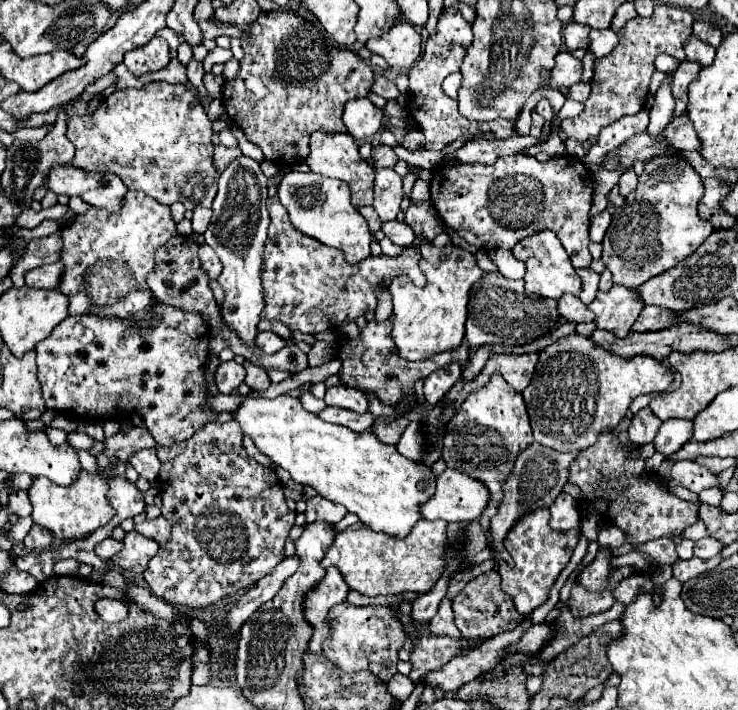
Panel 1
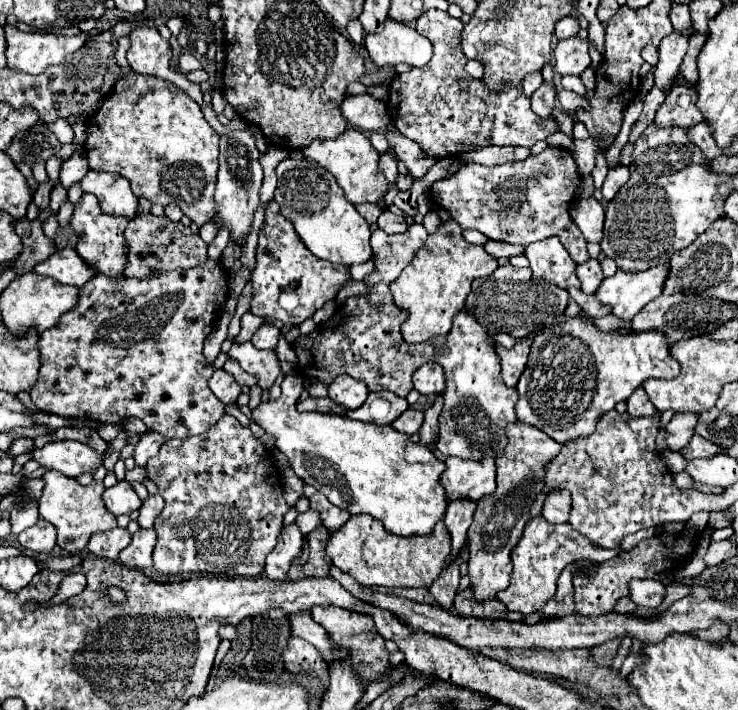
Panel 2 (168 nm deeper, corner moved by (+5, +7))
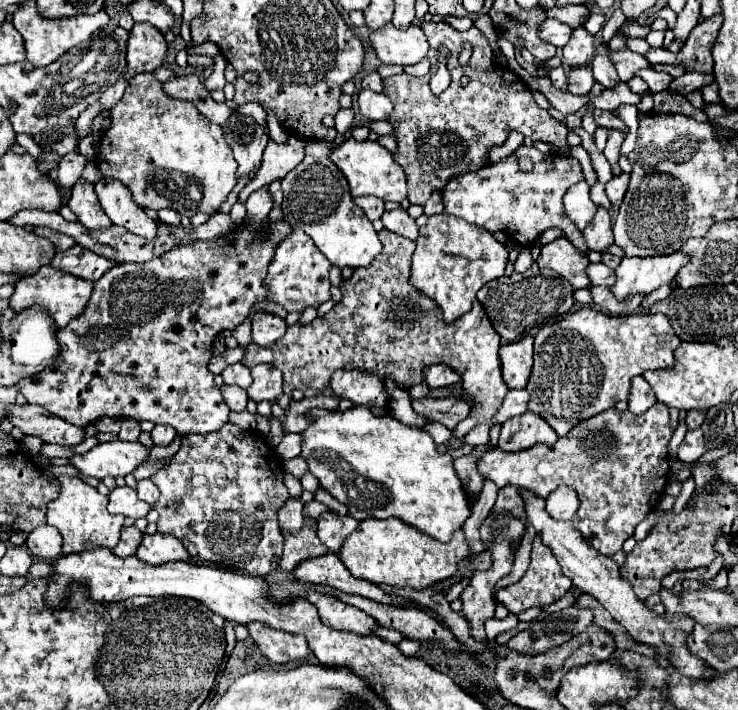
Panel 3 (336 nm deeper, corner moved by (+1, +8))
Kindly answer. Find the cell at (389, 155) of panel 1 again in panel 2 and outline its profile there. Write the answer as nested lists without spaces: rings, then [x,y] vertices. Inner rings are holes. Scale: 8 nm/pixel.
[[[385,152],[385,154],[379,154],[379,168],[381,168],[381,172],[385,174],[385,178],[389,180],[389,184],[391,186],[395,186],[395,180],[397,180],[397,176],[399,176],[399,172],[397,172],[397,162]]]

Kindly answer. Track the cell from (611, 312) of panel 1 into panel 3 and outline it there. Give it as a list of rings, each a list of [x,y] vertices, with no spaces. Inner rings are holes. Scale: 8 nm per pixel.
[[[677,251],[675,255],[661,255],[651,259],[623,257],[617,267],[617,283],[611,287],[611,291],[619,301],[635,293],[647,295],[657,287],[671,283],[671,279],[683,265],[687,265],[687,255],[683,255],[681,251]]]

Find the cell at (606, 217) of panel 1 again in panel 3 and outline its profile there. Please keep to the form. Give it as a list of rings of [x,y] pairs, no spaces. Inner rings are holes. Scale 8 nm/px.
[[[599,207],[595,219],[583,229],[583,237],[585,237],[585,243],[587,243],[589,251],[605,253],[607,247],[613,243],[611,217],[609,217],[609,213],[603,207]]]

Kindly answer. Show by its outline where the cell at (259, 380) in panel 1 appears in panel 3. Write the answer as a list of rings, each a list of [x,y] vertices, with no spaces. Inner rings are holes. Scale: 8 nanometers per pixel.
[[[235,363],[235,365],[229,365],[223,373],[221,373],[225,385],[239,385],[241,389],[249,389],[251,385],[251,373],[245,365],[241,363]]]

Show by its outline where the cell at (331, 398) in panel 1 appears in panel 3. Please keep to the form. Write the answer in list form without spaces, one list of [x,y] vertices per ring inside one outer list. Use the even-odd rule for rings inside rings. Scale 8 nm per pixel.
[[[339,369],[331,379],[331,391],[341,399],[349,399],[353,405],[371,407],[379,417],[389,415],[389,395],[385,381],[375,373],[365,373],[359,369]]]

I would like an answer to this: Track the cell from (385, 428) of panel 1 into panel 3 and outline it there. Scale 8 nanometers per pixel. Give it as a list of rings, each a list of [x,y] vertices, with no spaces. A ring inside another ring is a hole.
[[[421,397],[411,401],[413,409],[429,419],[443,423],[447,429],[457,427],[469,415],[469,401],[465,397]]]

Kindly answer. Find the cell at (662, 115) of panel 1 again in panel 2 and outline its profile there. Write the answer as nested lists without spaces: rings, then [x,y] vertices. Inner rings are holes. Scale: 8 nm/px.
[[[671,32],[659,44],[659,64],[655,66],[655,86],[667,92],[675,84],[679,64],[687,50],[687,36],[681,32]]]

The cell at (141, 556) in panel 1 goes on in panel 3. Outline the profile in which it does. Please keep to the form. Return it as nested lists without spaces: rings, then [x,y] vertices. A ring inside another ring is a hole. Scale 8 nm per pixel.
[[[161,533],[145,535],[137,549],[137,557],[149,565],[191,559],[191,555],[187,555],[187,549],[183,547],[183,543],[179,543],[179,539],[175,539],[173,535],[161,535]]]

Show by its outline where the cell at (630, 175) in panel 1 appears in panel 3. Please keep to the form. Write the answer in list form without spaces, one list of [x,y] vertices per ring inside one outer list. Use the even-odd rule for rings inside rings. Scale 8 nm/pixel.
[[[625,173],[619,175],[619,177],[613,177],[607,183],[607,197],[609,197],[611,205],[621,207],[623,197],[625,197],[625,191],[627,191],[627,185],[629,185],[629,175],[625,175]]]

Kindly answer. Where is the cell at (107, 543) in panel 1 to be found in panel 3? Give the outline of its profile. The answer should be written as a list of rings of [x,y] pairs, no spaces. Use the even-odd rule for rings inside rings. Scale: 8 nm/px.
[[[123,527],[123,529],[121,529],[121,539],[119,539],[117,547],[113,549],[113,553],[115,553],[117,557],[135,555],[141,539],[143,539],[143,533],[141,533],[137,527]]]

